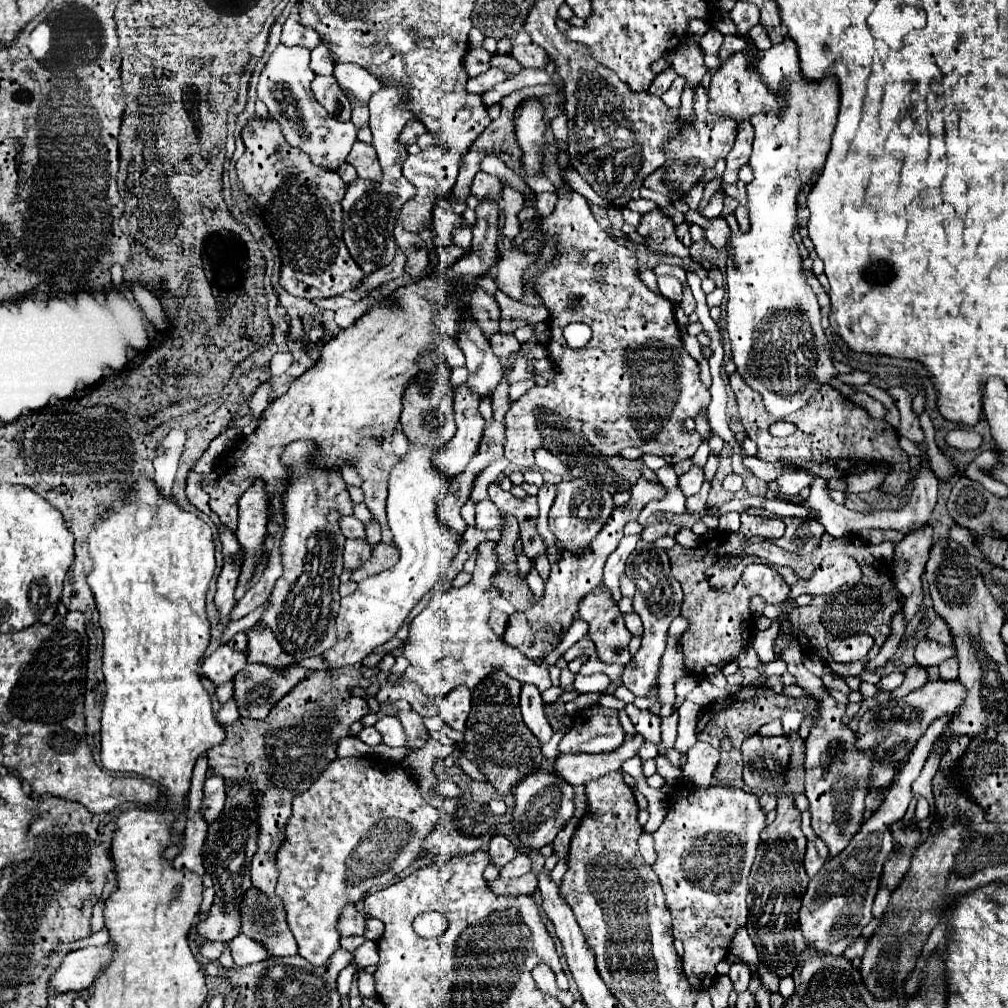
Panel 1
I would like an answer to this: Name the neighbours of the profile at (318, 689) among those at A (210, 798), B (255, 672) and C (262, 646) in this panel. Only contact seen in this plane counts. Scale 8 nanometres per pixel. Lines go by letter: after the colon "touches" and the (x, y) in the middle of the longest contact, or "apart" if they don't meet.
A: touches (221, 777)
B: touches (278, 700)
C: apart

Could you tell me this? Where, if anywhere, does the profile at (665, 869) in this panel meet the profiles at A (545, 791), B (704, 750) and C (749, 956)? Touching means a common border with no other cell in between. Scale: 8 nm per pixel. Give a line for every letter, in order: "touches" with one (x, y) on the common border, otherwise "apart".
A: apart
B: touches (696, 788)
C: touches (735, 934)

